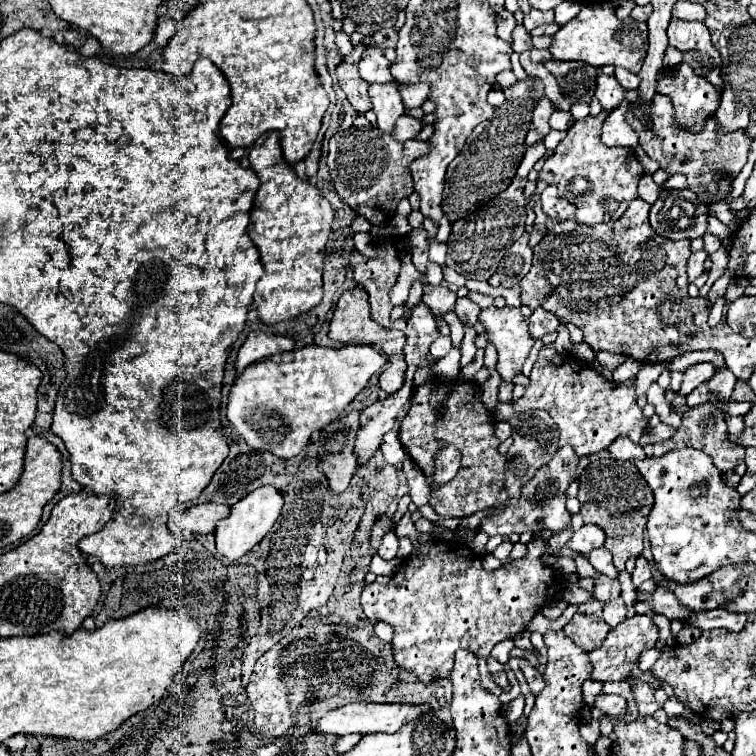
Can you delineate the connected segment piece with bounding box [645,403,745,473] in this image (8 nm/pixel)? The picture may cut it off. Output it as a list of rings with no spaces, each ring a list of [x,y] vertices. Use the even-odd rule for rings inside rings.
[[[701,403],[701,405],[691,407],[691,409],[687,409],[687,411],[683,413],[681,427],[675,431],[675,435],[673,435],[671,439],[661,441],[661,443],[655,443],[655,445],[647,445],[647,447],[645,447],[645,453],[647,453],[647,457],[659,457],[659,455],[665,455],[665,453],[671,451],[671,449],[693,447],[693,449],[705,451],[705,453],[713,459],[713,463],[717,465],[717,469],[719,469],[721,473],[725,473],[725,471],[735,469],[735,467],[743,461],[743,457],[745,457],[743,447],[731,443],[727,435],[729,435],[729,433],[727,433],[725,413],[723,413],[719,407],[715,407],[713,403]]]

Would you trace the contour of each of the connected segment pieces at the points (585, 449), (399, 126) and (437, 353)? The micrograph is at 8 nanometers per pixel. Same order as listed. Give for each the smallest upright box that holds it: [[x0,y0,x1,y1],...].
[[513,345,649,457],[391,115,421,141],[429,335,451,359]]

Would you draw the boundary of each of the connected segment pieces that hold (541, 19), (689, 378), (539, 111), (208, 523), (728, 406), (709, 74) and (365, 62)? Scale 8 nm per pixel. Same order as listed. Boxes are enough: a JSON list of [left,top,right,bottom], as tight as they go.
[[525,9,553,31],[681,363,715,395],[533,97,555,135],[181,503,229,533],[721,399,751,415],[669,19,723,89],[359,47,395,83]]

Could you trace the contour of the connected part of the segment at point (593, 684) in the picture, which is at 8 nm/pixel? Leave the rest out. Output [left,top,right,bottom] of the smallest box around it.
[582,679,603,707]

